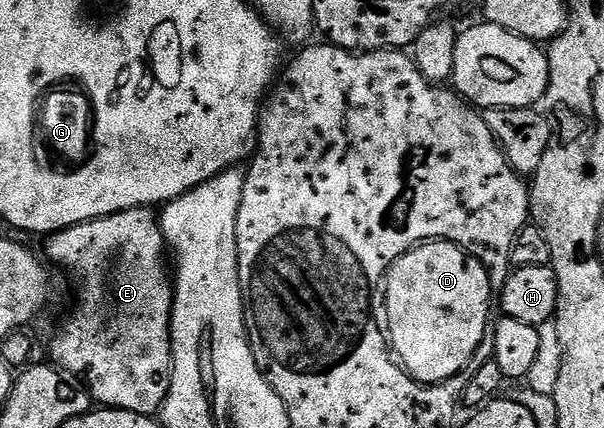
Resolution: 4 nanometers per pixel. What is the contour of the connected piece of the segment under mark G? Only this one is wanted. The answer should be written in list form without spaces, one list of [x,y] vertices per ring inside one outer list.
[[[64,76],[55,82],[41,85],[35,90],[32,100],[32,123],[30,126],[31,139],[28,144],[33,144],[36,140],[36,150],[34,155],[34,163],[36,169],[44,172],[48,176],[72,176],[73,173],[84,169],[84,148],[86,148],[86,116],[88,116],[88,108],[90,114],[98,111],[98,100],[92,96],[86,81],[83,77]]]

